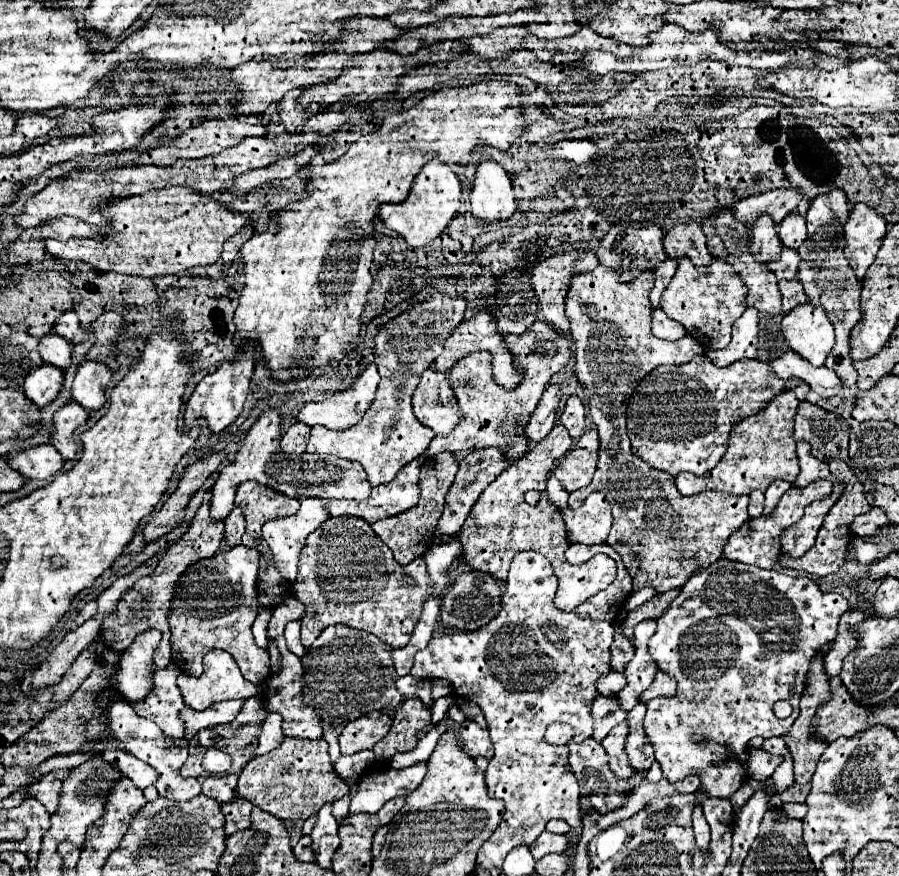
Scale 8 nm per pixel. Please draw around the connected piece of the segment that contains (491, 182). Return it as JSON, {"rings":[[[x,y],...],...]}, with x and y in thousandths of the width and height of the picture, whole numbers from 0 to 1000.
{"rings":[[[537,183],[531,189],[528,210],[524,217],[524,242],[535,253],[555,253],[573,244],[573,224],[564,196],[548,183]]]}

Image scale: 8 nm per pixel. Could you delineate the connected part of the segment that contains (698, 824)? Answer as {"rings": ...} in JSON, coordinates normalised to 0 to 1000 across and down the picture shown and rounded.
{"rings":[[[775,919],[771,926],[771,945],[773,945],[775,966],[778,966],[780,970],[786,970],[786,966],[789,966],[789,943],[786,943],[786,936],[784,936],[779,919]]]}

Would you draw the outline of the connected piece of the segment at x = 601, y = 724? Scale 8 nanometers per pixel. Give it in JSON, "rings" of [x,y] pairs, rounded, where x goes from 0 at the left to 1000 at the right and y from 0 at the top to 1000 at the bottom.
{"rings":[[[666,795],[660,801],[657,813],[660,813],[660,820],[662,820],[662,838],[660,838],[660,842],[664,847],[669,847],[686,824],[695,822],[699,817],[697,811],[691,808],[686,797],[673,797],[673,795]]]}

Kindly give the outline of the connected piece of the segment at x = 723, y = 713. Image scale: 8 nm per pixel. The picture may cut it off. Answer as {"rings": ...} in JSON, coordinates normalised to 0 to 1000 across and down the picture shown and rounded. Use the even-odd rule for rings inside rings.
{"rings":[[[800,637],[793,648],[773,653],[758,671],[753,685],[749,685],[744,699],[731,708],[731,721],[722,731],[722,747],[733,765],[753,776],[751,795],[720,801],[717,836],[729,854],[729,868],[737,879],[737,888],[751,895],[764,886],[775,886],[780,895],[773,904],[798,911],[811,911],[820,904],[831,886],[831,847],[840,840],[860,842],[880,836],[889,817],[889,797],[895,785],[900,756],[915,735],[929,731],[933,703],[942,696],[944,689],[935,678],[918,678],[895,658],[882,660],[864,651],[846,651],[806,637]],[[864,799],[880,801],[882,815],[878,820],[867,822],[860,815]]]}

